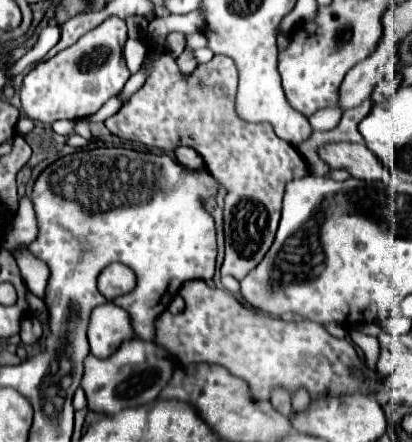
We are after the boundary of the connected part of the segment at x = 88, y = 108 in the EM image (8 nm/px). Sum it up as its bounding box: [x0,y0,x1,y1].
[19,16,129,124]

